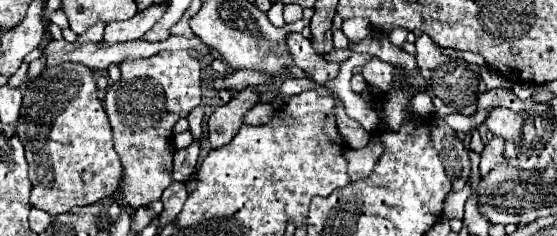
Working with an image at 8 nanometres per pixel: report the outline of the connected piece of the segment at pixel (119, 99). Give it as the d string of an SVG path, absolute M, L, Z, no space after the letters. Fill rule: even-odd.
M160 52L142 60L128 60L120 66L122 78L106 90L104 110L110 118L114 148L120 156L124 168L124 180L120 184L120 198L134 210L146 206L148 202L160 200L162 192L172 184L172 128L180 118L186 118L192 108L200 104L202 88L200 88L200 62L190 52Z

